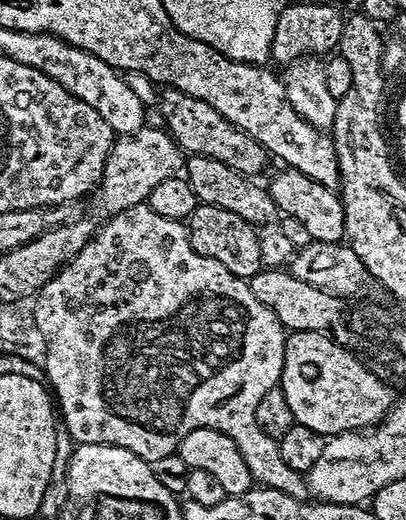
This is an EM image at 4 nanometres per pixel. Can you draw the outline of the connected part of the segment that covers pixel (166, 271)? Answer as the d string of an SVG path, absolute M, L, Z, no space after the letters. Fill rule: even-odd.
M147 203L135 205L126 211L122 211L118 215L108 218L107 221L103 222L103 224L97 228L91 239L84 244L82 251L78 251L76 257L73 257L60 272L55 273L55 275L40 288L40 292L36 294L34 300L36 302L38 327L42 330L42 336L46 339L46 359L43 363L46 381L50 386L51 392L54 394L55 400L58 402L58 413L62 418L62 423L69 429L69 433L76 445L113 445L114 447L122 447L126 451L134 451L134 455L138 455L143 461L151 463L162 459L166 455L177 452L182 443L182 439L186 435L190 435L190 431L194 431L195 429L213 429L214 431L222 431L226 435L230 435L230 439L234 439L234 443L238 443L238 451L242 451L242 459L246 459L246 467L250 467L250 475L257 486L273 489L274 491L282 491L286 495L301 499L309 496L305 474L294 471L294 467L288 466L288 464L282 460L279 440L270 435L266 435L266 431L262 431L262 427L258 427L258 415L256 414L256 408L258 407L258 402L262 399L262 395L266 395L266 391L270 391L279 386L282 367L284 366L285 327L282 322L276 318L274 311L270 311L270 307L262 307L262 303L258 303L258 299L254 299L254 291L250 291L250 287L245 278L235 277L230 271L226 271L226 267L222 267L222 263L218 263L218 259L206 259L206 255L198 255L198 251L194 251L194 247L188 238L187 224L185 224L184 221L166 219L166 215L158 215L158 211L154 211Z

